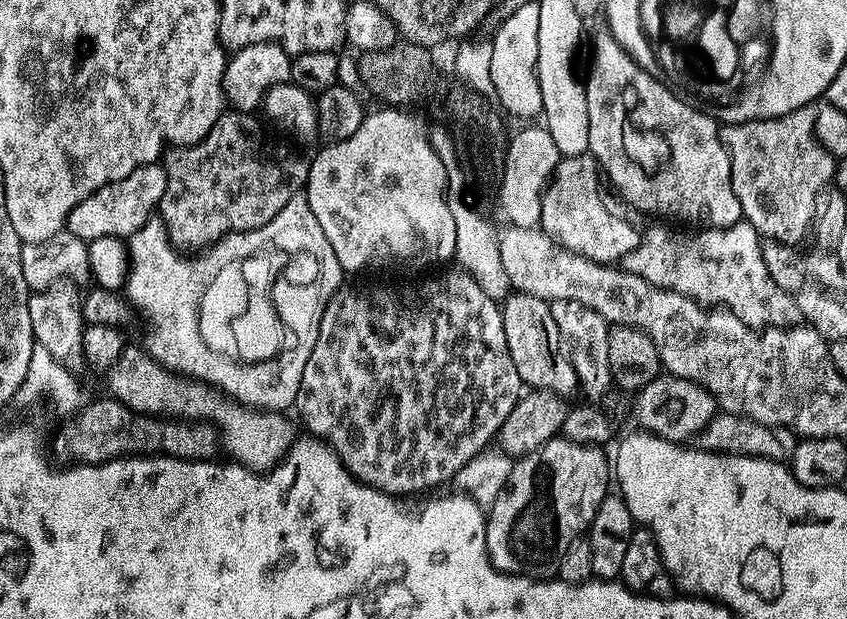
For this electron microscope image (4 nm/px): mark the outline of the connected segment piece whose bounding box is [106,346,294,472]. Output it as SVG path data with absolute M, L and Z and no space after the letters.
M125 347L121 356L107 369L108 388L115 399L136 412L147 412L157 416L207 422L220 433L223 447L233 461L253 472L267 472L288 455L294 433L287 415L249 408L224 395L223 391L209 386L203 380L189 378L171 372L157 360L153 360L143 347Z

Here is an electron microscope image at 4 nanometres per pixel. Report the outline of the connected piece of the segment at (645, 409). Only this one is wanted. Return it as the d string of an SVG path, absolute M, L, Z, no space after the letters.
M671 374L656 376L646 386L642 386L639 392L635 393L634 400L636 400L636 420L640 423L637 425L643 431L652 432L656 436L662 437L663 440L674 440L677 442L691 441L715 418L718 411L715 398L701 384L690 382L686 378Z

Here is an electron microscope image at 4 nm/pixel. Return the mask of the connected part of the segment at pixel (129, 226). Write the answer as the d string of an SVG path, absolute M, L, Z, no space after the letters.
M157 162L142 166L126 174L126 178L115 180L94 190L90 198L74 206L72 213L68 215L66 228L84 241L107 236L130 238L145 223L153 219L154 213L159 209L162 194L166 194L167 181L163 163Z

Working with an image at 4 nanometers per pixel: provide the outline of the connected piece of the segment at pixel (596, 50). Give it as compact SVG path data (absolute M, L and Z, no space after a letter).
M601 30L592 40L592 69L588 72L588 80L584 84L586 90L586 114L590 114L590 142L588 152L600 163L607 183L618 193L619 199L624 200L632 208L640 212L649 212L652 216L665 216L668 220L685 220L685 225L699 226L700 228L725 228L741 223L744 211L738 202L738 194L732 189L732 175L730 174L730 158L728 149L720 140L721 125L715 116L710 116L699 108L692 107L687 100L681 100L668 85L658 78L651 76L645 68L638 66L630 54L613 38L612 33Z

